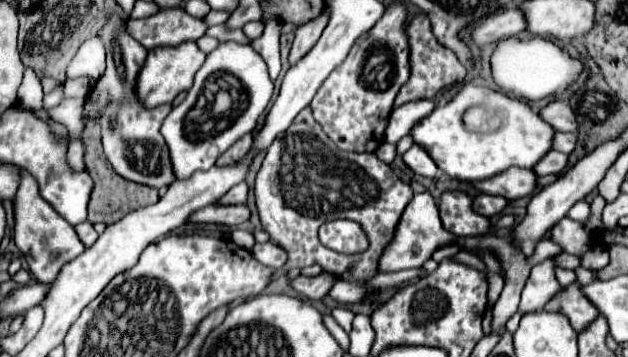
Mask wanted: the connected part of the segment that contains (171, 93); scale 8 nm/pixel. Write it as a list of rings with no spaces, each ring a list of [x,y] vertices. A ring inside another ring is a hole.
[[[183,41],[175,47],[155,47],[148,50],[145,67],[137,77],[137,95],[147,107],[157,107],[163,103],[171,103],[181,91],[187,91],[193,85],[195,73],[205,63],[207,55],[197,47],[195,41]]]

